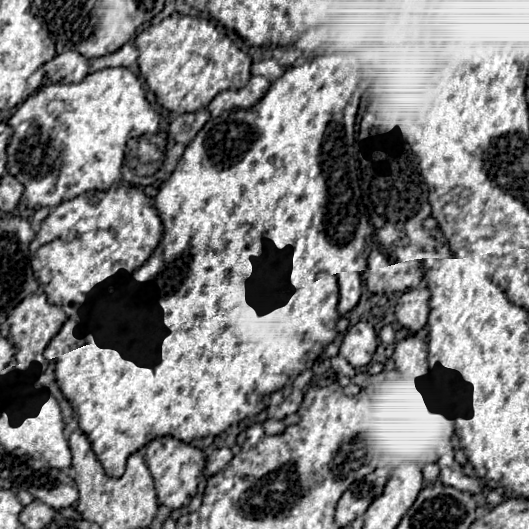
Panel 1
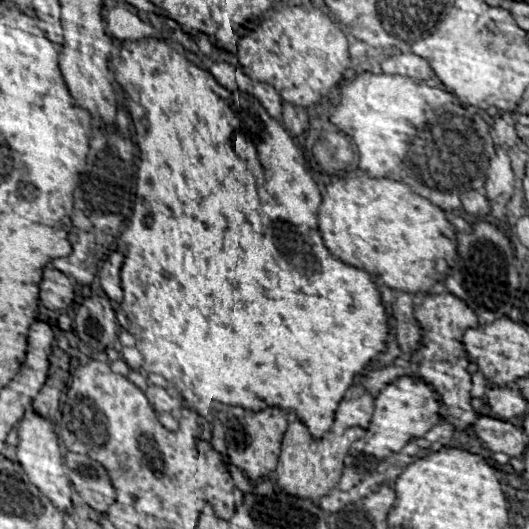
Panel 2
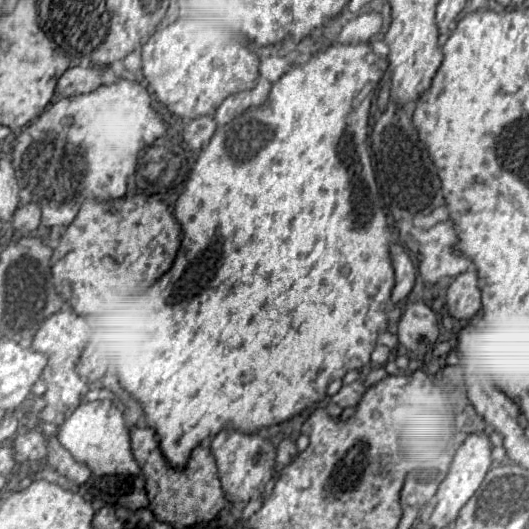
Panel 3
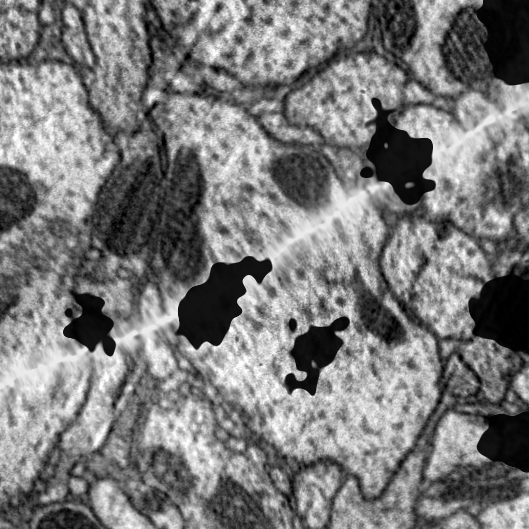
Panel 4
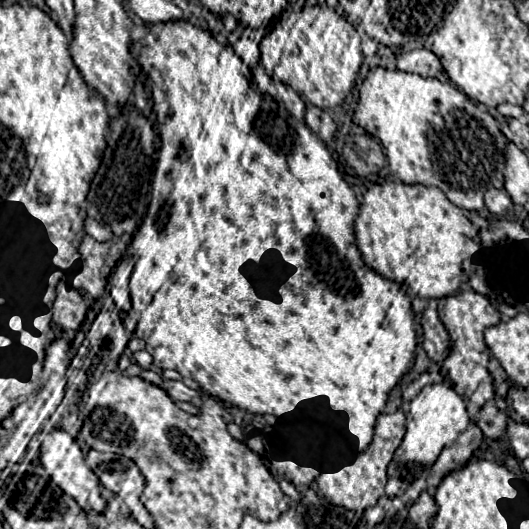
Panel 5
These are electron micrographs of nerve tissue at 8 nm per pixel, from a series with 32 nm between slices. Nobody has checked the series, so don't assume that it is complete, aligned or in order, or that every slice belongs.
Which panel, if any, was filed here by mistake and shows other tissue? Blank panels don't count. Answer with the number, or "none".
none

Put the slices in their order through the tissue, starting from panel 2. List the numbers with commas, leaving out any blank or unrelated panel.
2, 5, 3, 1, 4

